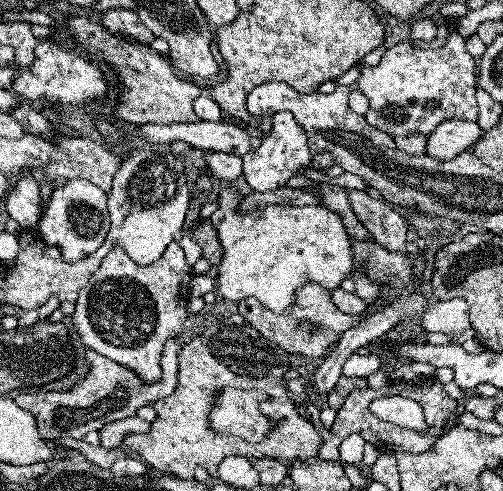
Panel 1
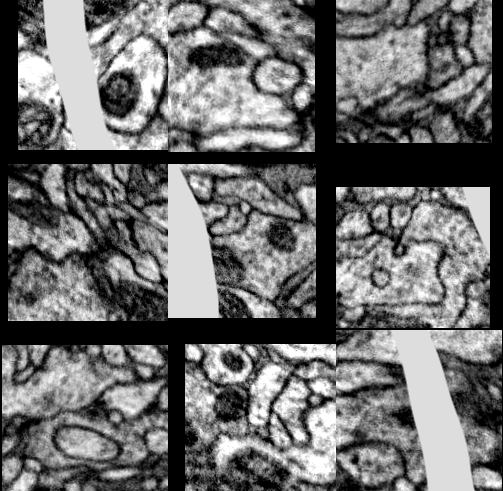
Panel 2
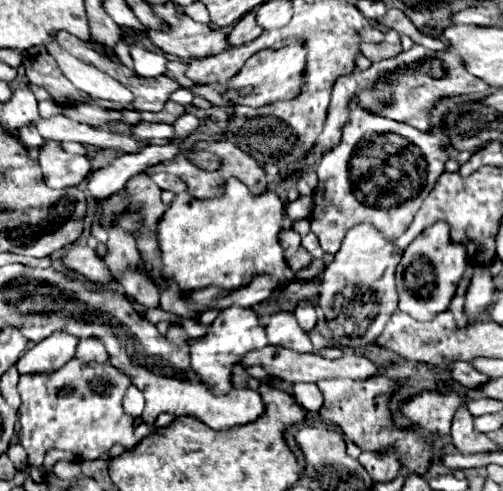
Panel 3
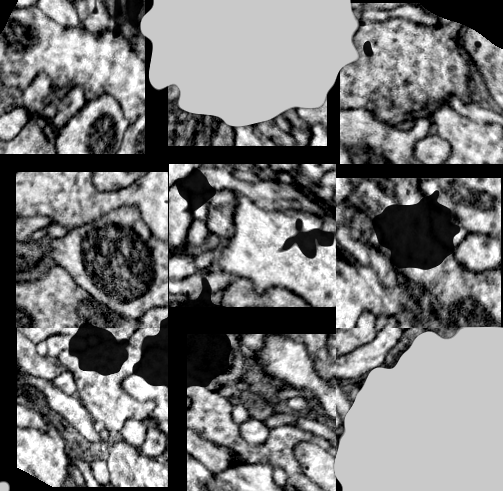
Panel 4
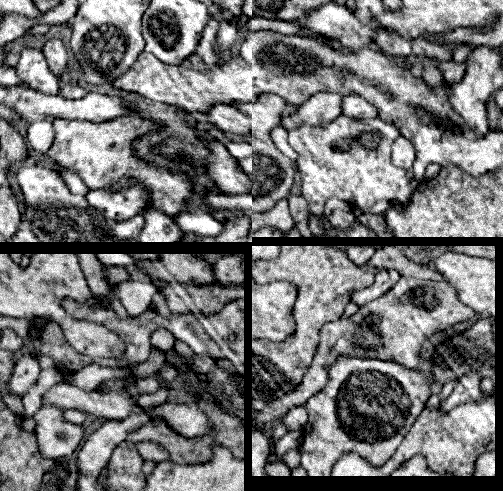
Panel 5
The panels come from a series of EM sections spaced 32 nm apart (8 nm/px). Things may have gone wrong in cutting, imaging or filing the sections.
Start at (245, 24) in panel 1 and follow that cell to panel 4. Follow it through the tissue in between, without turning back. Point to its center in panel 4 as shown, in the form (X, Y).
(401, 72)

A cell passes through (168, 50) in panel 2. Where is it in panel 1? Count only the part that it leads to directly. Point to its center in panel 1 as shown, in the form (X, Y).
(409, 91)

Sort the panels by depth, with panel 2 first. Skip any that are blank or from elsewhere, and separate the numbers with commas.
2, 4, 5, 3, 1

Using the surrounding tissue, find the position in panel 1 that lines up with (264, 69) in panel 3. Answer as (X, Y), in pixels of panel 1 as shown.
(249, 423)

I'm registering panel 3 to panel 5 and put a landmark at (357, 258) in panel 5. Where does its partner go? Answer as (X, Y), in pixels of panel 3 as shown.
(367, 13)

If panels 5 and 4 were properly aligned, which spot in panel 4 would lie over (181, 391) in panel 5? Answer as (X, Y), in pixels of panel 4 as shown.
(272, 386)

